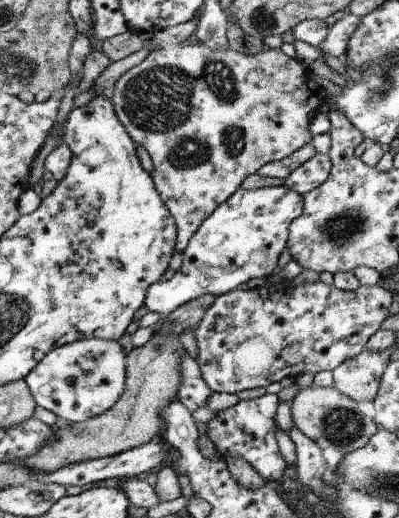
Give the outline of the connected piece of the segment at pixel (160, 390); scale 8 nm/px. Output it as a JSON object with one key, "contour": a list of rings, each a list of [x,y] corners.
{"contour":[[[205,294],[187,301],[181,307],[164,315],[165,323],[171,325],[171,331],[163,339],[150,337],[145,345],[131,348],[126,355],[125,383],[119,399],[107,411],[81,423],[71,423],[57,418],[57,421],[50,425],[54,438],[49,443],[43,443],[37,453],[16,463],[23,463],[23,467],[31,471],[53,473],[71,463],[111,457],[153,440],[163,423],[159,417],[161,407],[167,407],[177,397],[177,385],[181,377],[179,363],[181,363],[181,355],[185,353],[183,345],[179,342],[179,335],[185,329],[194,330],[213,301],[215,301],[214,295]]]}

